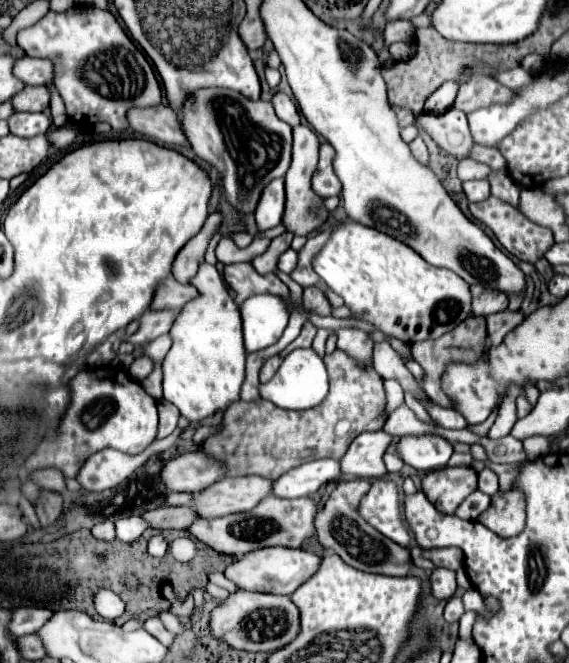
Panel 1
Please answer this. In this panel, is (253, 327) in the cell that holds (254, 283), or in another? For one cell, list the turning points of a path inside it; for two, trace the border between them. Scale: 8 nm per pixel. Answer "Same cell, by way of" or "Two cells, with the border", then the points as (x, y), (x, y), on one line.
Two cells, with the border (239, 308), (246, 299), (254, 295), (270, 294), (283, 299), (289, 312)

